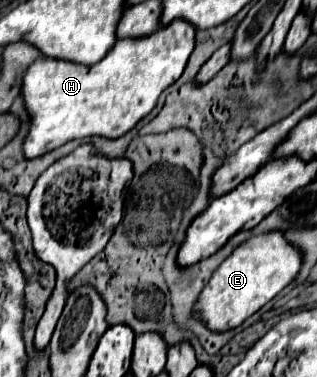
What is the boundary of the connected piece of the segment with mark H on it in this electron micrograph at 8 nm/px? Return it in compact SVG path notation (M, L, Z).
M177 18L149 36L119 40L101 62L89 68L85 64L55 58L35 60L23 78L21 88L25 106L31 114L31 130L23 150L27 156L35 158L75 138L87 138L95 134L119 138L127 134L155 108L161 92L183 74L193 48L195 26Z

